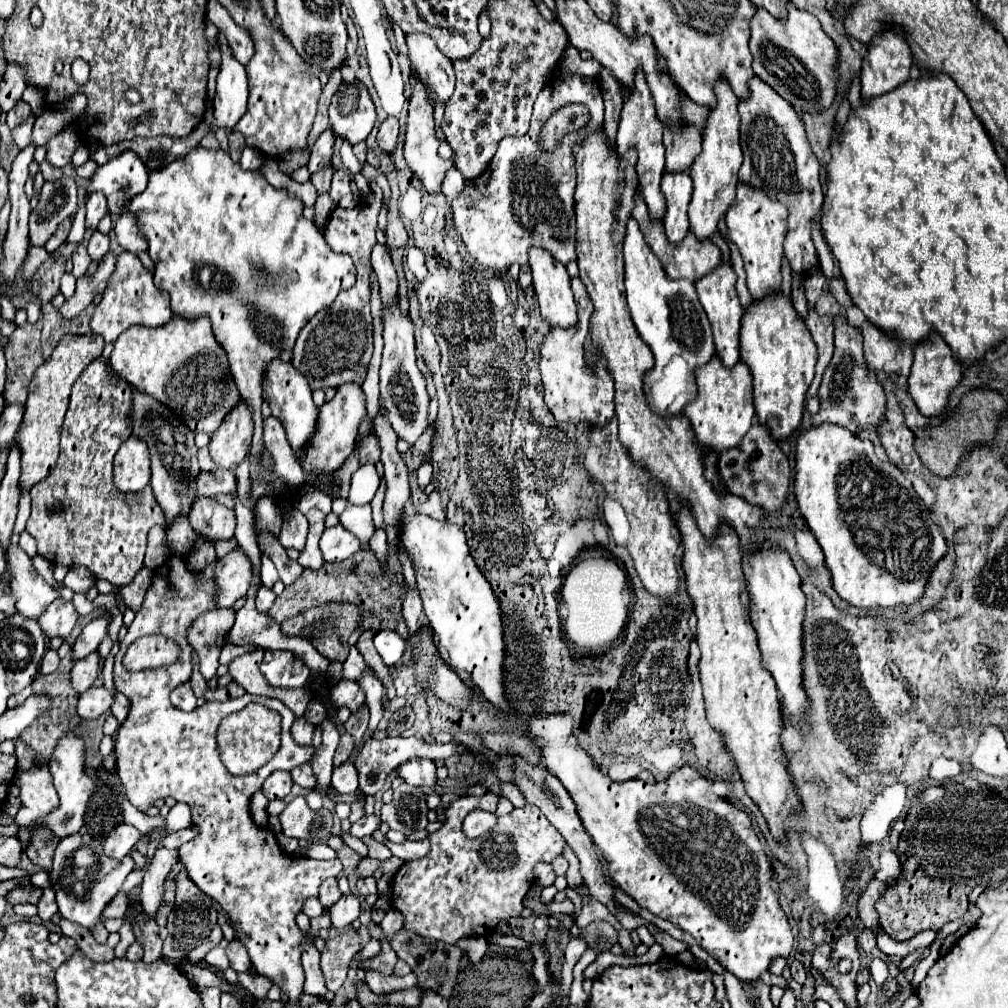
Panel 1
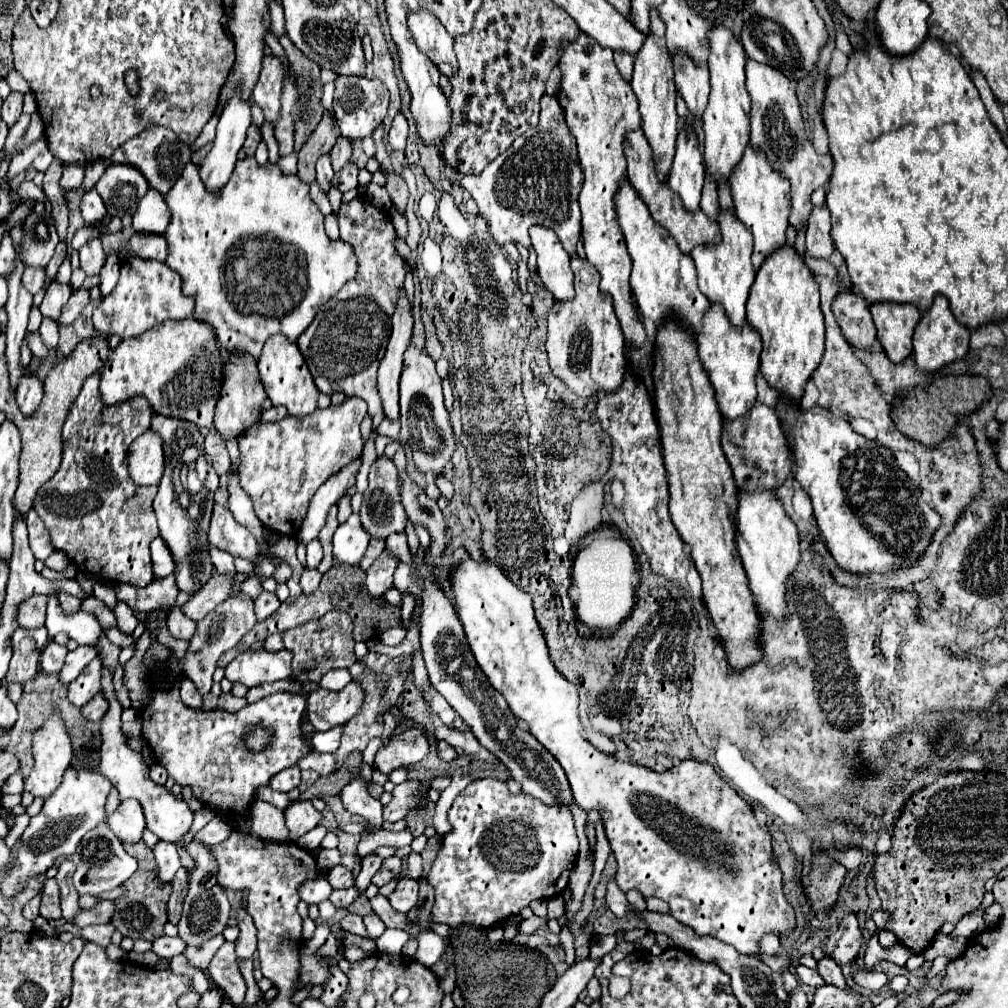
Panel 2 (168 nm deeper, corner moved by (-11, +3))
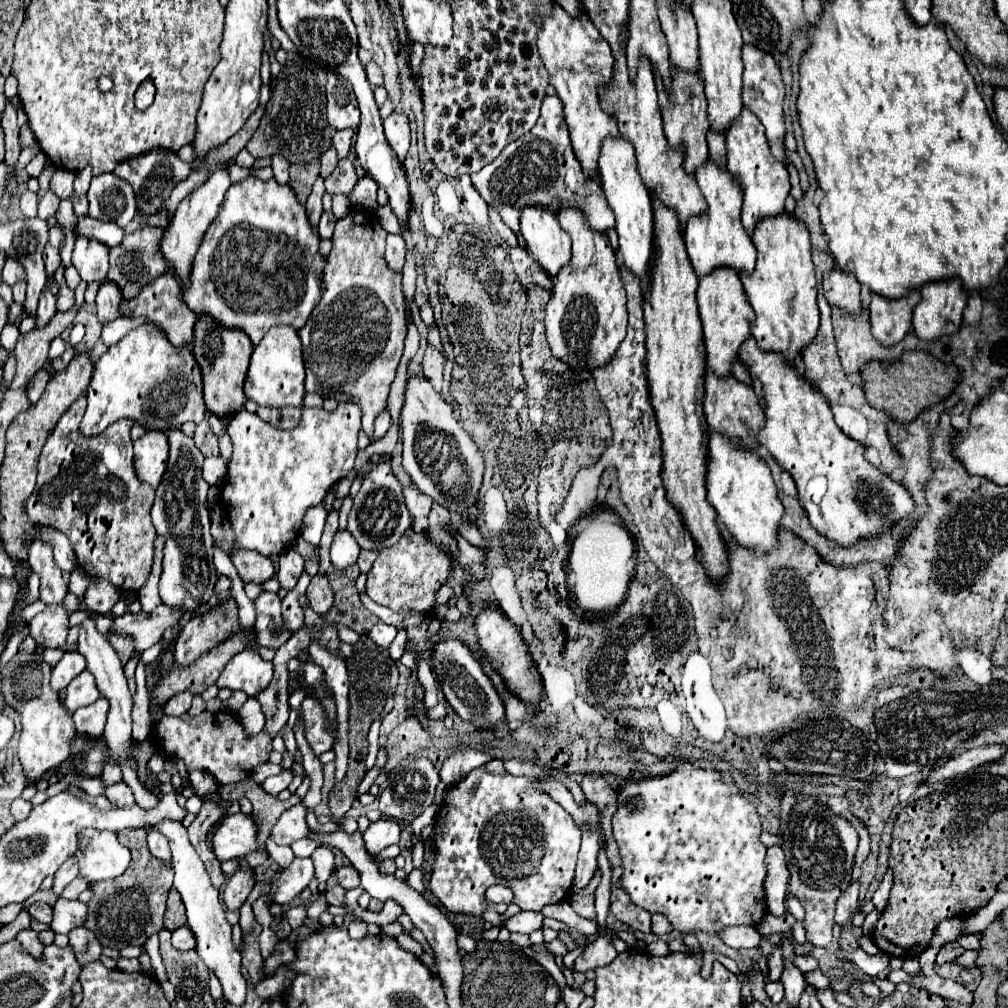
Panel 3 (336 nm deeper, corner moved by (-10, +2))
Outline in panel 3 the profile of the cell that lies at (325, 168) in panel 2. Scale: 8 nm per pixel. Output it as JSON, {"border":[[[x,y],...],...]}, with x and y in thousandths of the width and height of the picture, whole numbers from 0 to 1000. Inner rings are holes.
{"border":[[[315,176],[313,182],[312,182],[312,186],[310,186],[310,191],[308,191],[306,199],[304,199],[306,217],[308,217],[308,221],[310,221],[312,225],[315,223],[315,217],[317,217],[317,213],[319,213],[319,193],[321,193],[321,191],[323,191],[323,188],[321,188],[321,178]]]}

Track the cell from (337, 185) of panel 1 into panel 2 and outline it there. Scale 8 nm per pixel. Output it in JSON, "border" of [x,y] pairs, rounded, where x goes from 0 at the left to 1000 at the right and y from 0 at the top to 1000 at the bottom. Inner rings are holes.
{"border":[[[344,161],[336,171],[332,171],[328,183],[338,190],[354,187],[354,165],[350,161]]]}

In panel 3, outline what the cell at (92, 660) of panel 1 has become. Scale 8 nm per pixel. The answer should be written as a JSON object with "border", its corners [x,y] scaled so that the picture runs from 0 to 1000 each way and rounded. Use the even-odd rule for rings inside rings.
{"border":[[[83,664],[77,672],[73,672],[69,676],[69,680],[65,682],[65,691],[63,691],[63,699],[67,705],[75,705],[81,699],[89,699],[99,691],[95,678],[93,678],[93,670],[89,670],[87,664]]]}

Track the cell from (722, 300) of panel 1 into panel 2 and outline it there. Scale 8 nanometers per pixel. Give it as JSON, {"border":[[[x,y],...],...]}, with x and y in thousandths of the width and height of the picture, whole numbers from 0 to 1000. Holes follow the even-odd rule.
{"border":[[[713,206],[711,222],[715,226],[715,240],[713,242],[697,242],[689,244],[686,248],[686,256],[691,266],[691,282],[697,292],[705,300],[711,300],[719,306],[723,317],[729,323],[737,323],[739,319],[739,300],[743,294],[743,286],[749,278],[749,266],[745,262],[745,250],[747,250],[747,238],[739,224],[735,224],[733,216],[725,208]]]}

